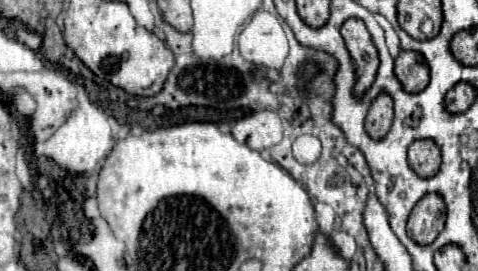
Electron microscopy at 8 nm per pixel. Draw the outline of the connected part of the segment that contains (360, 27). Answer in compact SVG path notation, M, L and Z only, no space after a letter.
M347 19L341 27L345 47L353 59L357 81L353 87L355 97L363 97L365 91L373 85L375 73L379 67L379 55L371 41L371 35L361 19Z

